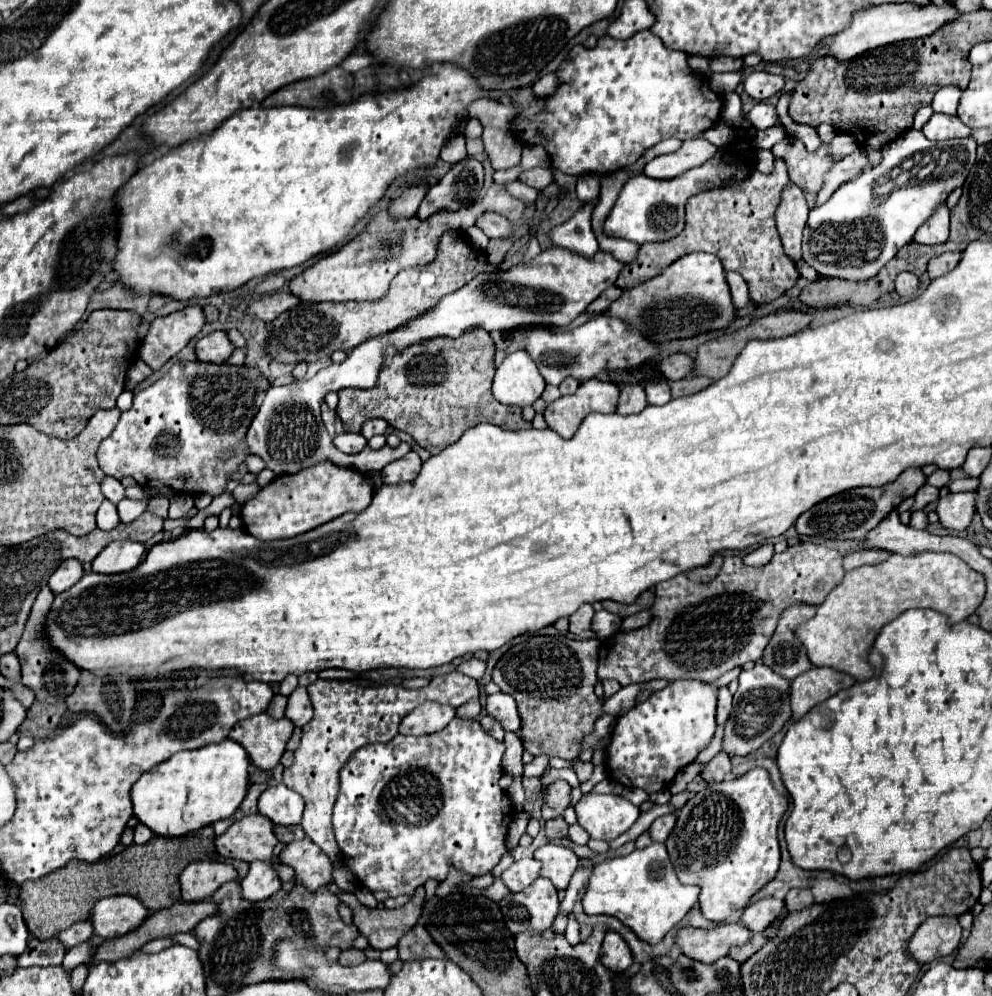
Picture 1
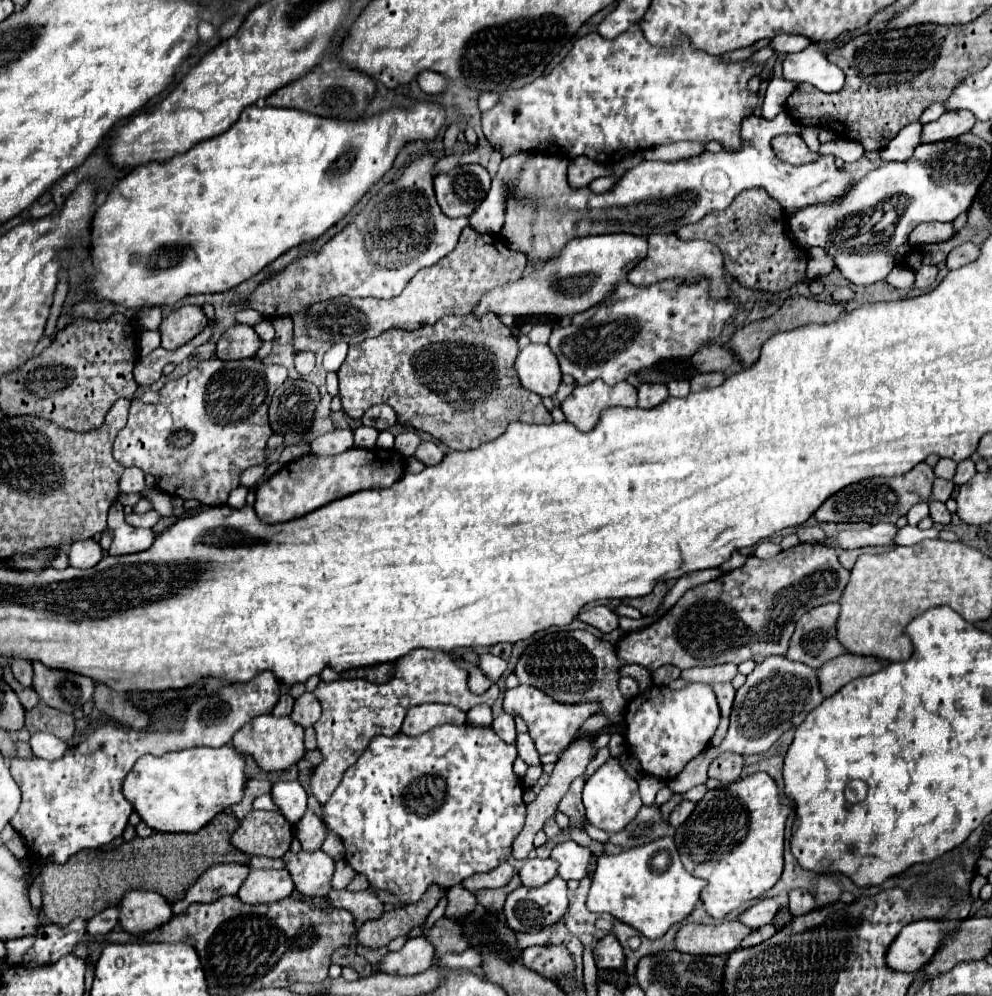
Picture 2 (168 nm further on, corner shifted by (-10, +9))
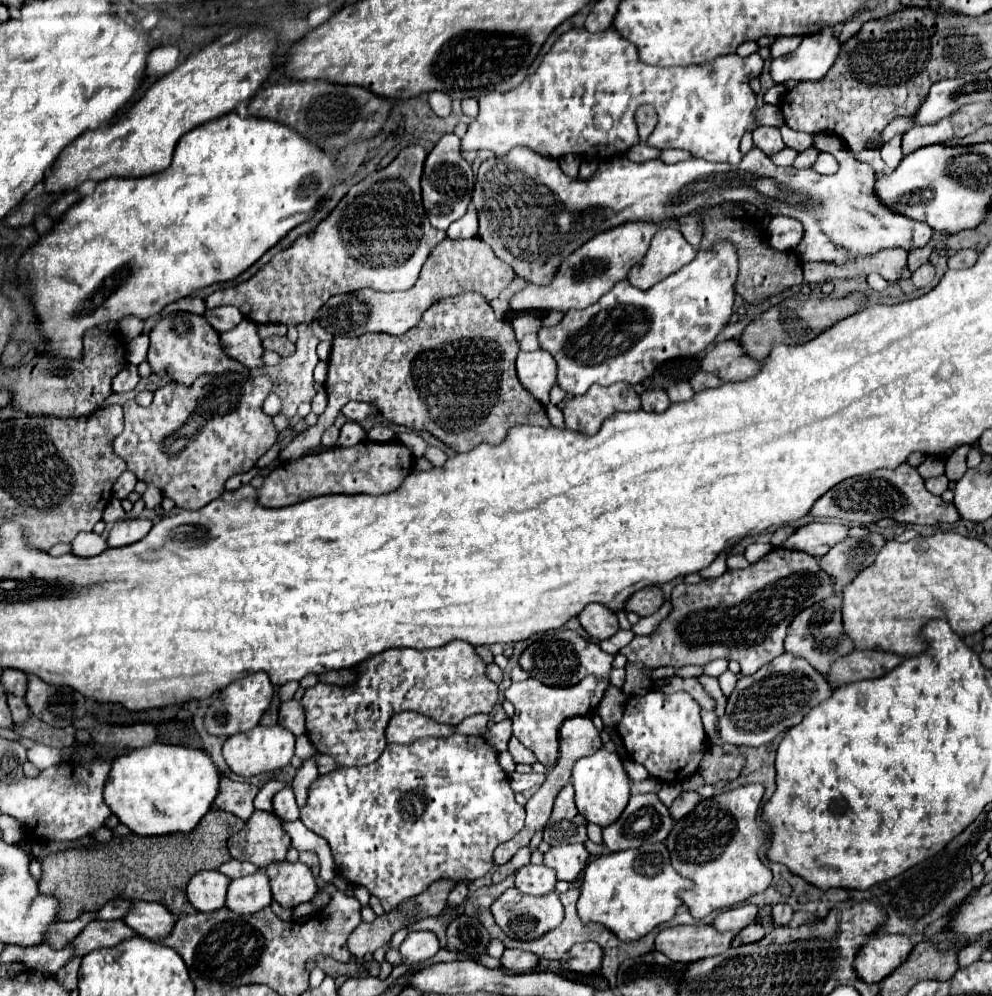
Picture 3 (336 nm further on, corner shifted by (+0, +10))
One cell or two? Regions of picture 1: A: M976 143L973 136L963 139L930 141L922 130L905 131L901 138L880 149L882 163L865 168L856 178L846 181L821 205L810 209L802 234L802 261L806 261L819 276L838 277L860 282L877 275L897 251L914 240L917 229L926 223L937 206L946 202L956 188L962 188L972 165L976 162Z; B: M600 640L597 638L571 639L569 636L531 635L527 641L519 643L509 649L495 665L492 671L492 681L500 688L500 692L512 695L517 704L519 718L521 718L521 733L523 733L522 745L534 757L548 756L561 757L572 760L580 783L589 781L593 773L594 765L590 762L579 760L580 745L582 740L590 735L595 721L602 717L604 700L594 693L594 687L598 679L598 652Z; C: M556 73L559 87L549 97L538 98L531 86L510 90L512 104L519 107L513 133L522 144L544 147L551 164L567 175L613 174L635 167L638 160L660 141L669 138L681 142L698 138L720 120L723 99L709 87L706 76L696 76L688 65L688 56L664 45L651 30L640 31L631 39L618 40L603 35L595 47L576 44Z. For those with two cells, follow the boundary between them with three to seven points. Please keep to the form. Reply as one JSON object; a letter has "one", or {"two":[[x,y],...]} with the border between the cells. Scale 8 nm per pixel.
{"A":"one","B":"one","C":"one"}

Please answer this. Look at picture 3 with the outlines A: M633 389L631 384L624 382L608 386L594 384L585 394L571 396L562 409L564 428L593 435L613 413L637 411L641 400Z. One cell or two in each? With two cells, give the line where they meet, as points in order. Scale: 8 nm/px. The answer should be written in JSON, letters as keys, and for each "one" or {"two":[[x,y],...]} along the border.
{"A":"one"}

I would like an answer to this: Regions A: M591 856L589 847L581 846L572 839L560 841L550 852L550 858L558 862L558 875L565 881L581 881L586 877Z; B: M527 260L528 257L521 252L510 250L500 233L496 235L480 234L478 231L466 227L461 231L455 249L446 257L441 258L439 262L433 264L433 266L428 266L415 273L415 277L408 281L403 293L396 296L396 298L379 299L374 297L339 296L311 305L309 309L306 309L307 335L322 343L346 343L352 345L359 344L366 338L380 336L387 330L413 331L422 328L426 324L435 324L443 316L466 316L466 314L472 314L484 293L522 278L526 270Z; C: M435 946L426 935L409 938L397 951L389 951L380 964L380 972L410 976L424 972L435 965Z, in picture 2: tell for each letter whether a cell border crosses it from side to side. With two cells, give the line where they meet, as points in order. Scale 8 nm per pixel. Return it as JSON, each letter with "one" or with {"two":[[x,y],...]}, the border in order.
{"A":"one","B":"one","C":"one"}

